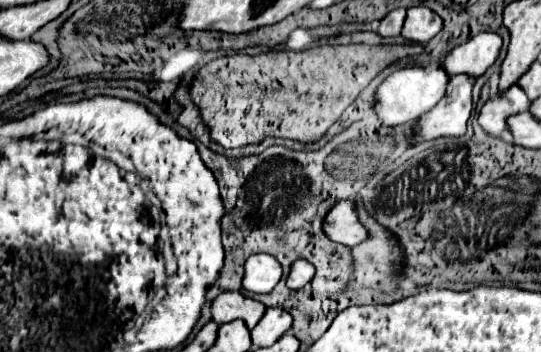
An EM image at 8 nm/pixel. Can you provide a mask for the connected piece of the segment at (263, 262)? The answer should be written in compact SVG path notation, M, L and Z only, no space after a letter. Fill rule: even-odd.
M254 254L246 260L246 274L244 274L244 290L256 294L268 294L282 278L282 266L274 256L268 254Z

